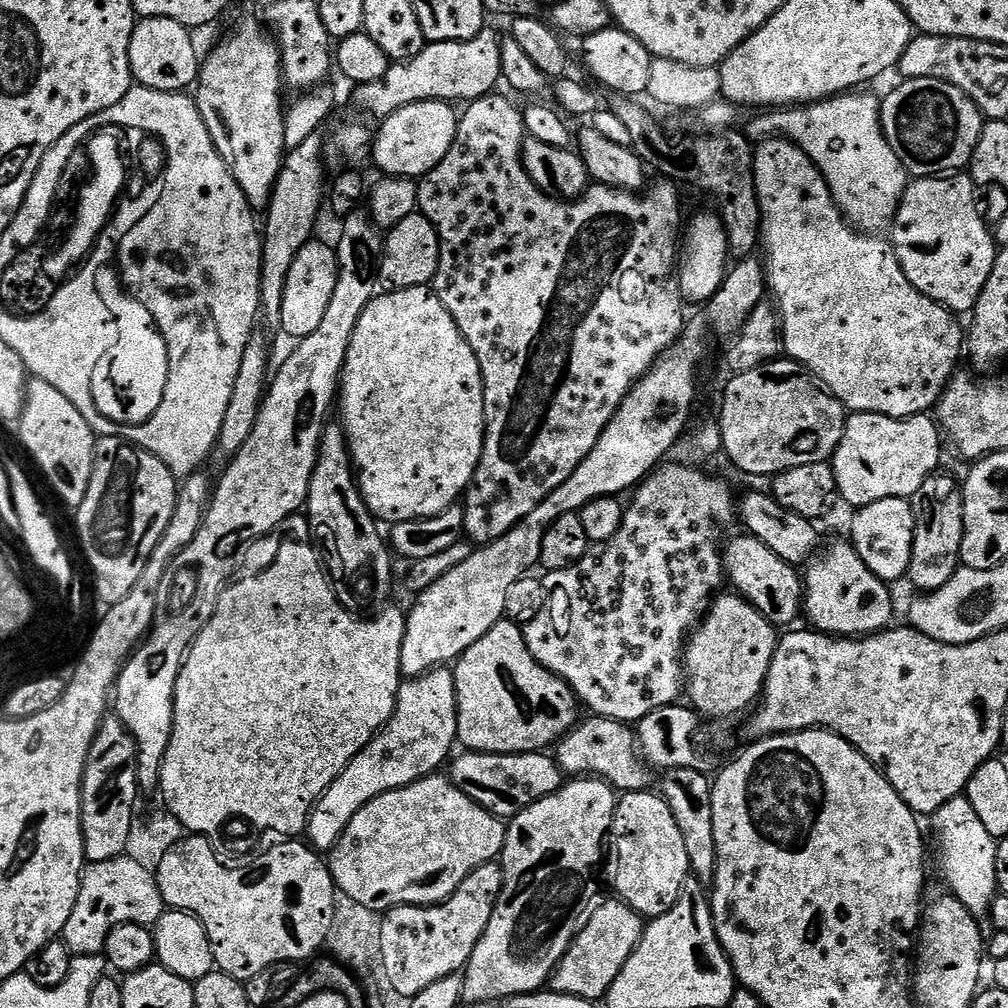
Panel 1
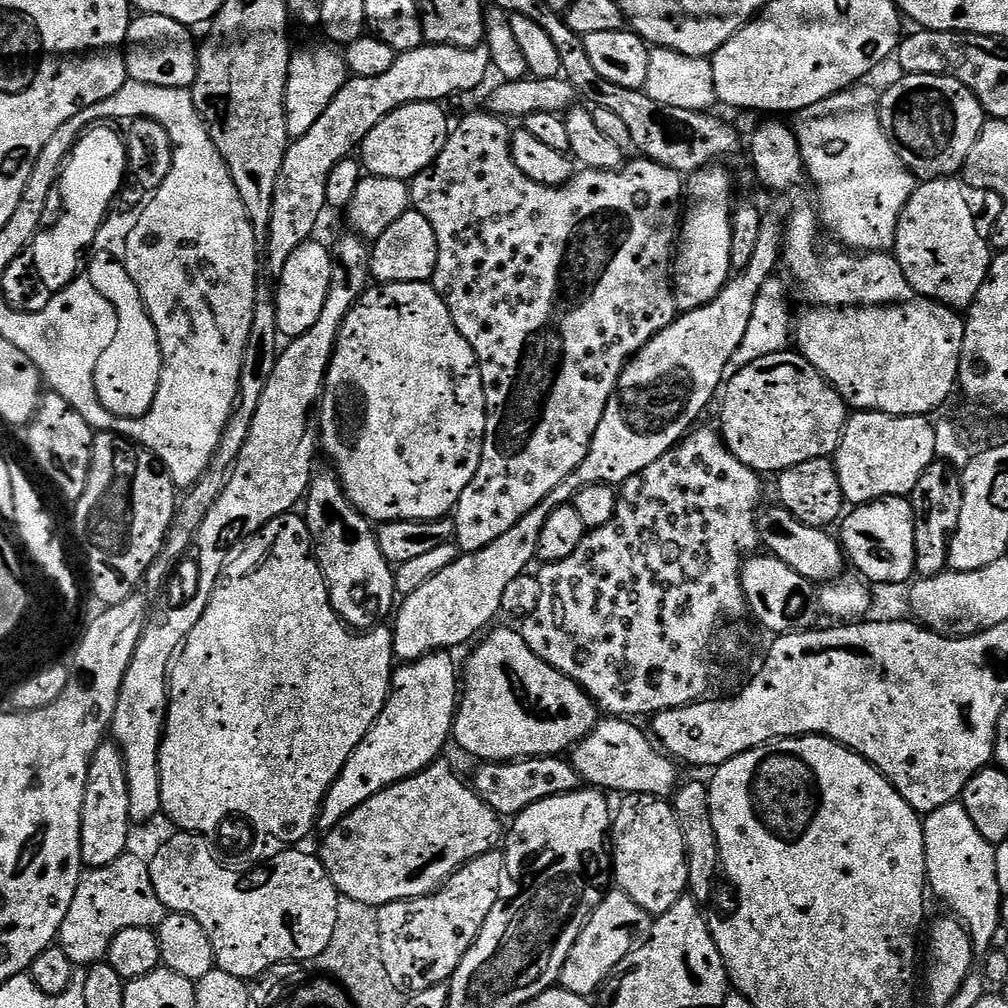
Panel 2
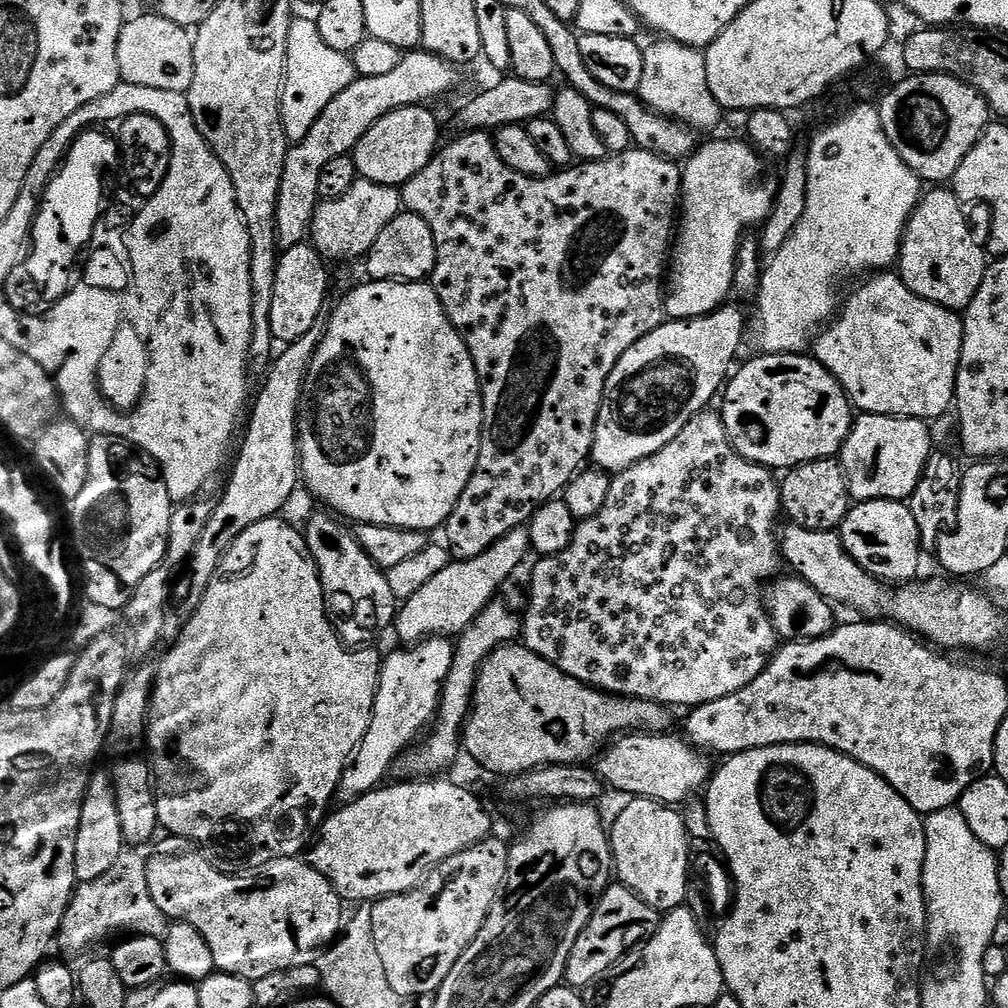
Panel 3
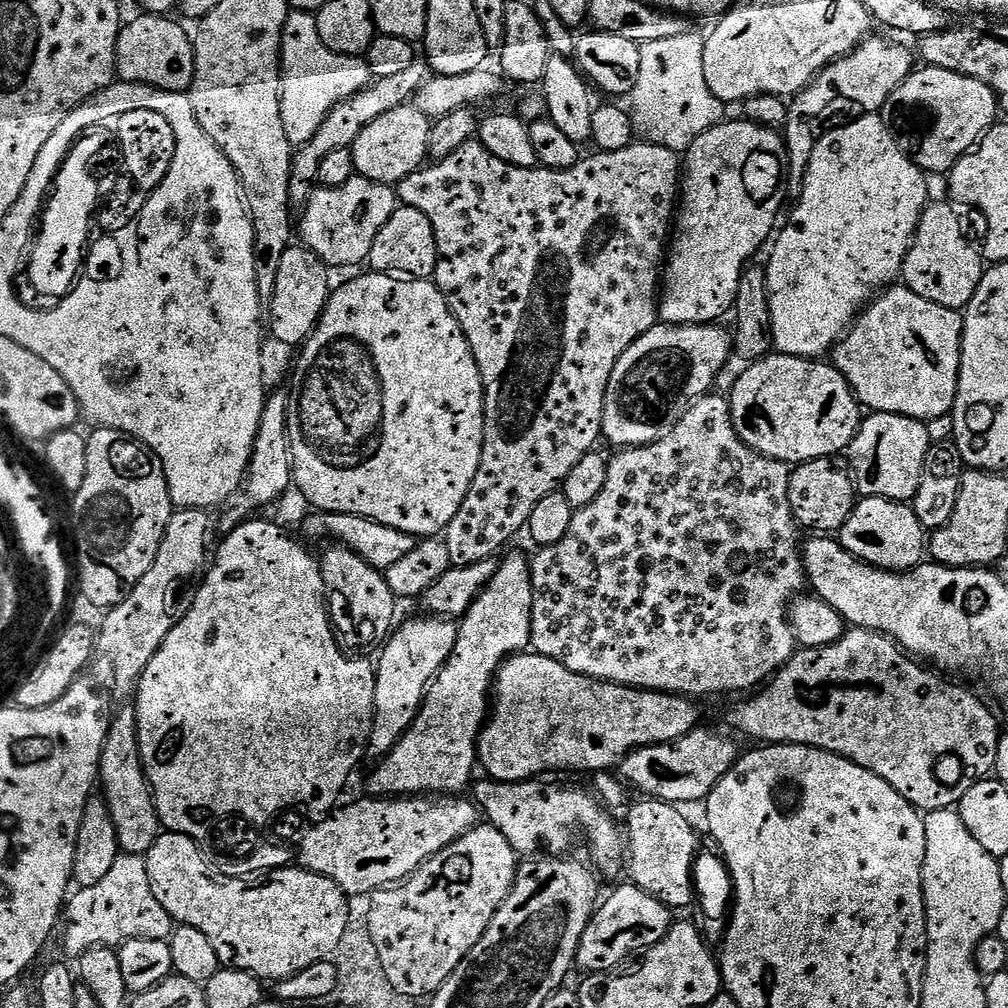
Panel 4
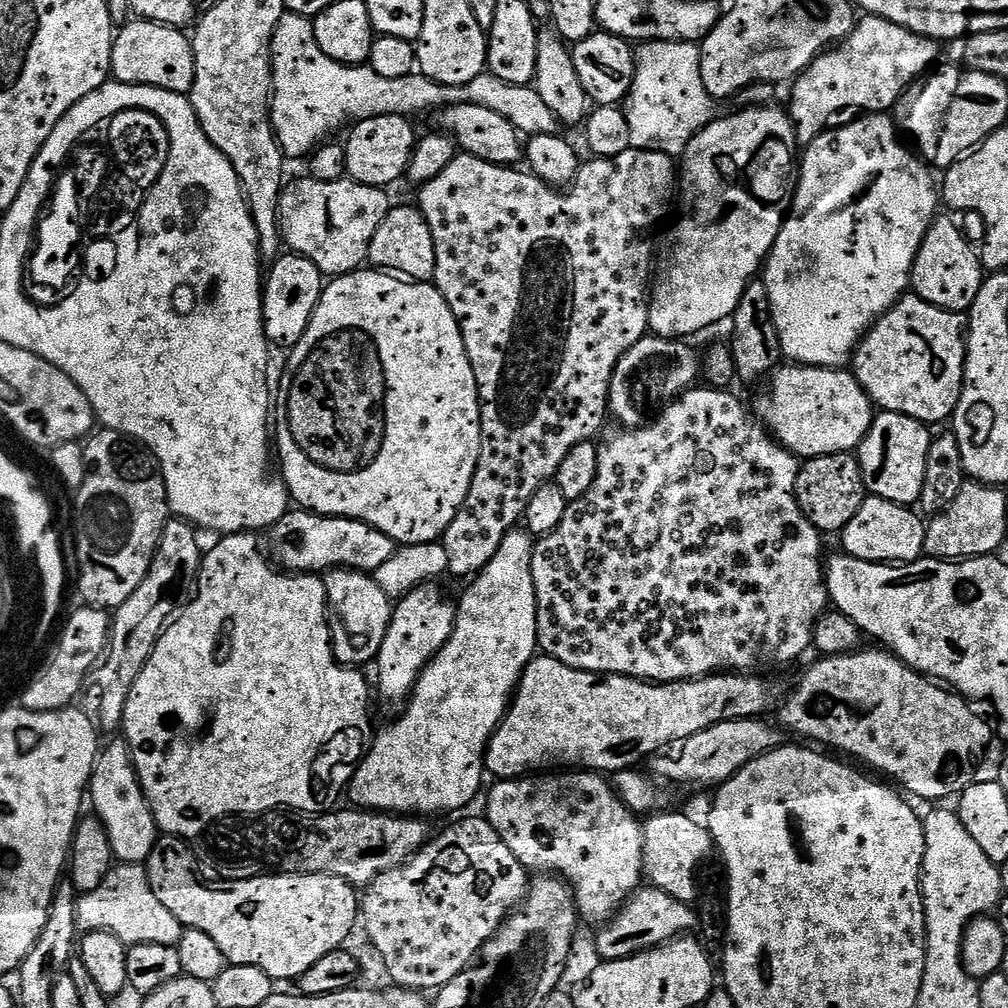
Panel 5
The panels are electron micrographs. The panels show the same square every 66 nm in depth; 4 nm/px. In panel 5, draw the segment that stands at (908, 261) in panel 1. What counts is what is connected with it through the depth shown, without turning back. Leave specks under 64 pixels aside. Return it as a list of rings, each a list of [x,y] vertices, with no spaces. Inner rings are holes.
[[[941,215],[932,221],[912,267],[910,288],[915,295],[942,310],[967,313],[968,307],[978,298],[978,290],[986,275],[977,249],[968,245],[966,237],[950,217]]]

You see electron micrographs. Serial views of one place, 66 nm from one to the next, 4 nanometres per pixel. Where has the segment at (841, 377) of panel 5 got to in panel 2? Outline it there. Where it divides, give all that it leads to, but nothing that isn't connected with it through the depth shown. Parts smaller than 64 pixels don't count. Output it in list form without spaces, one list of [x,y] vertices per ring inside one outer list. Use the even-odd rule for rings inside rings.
[[[785,350],[766,354],[750,366],[737,368],[727,377],[722,388],[724,405],[720,408],[719,431],[733,454],[746,466],[761,474],[779,474],[798,462],[810,462],[814,458],[831,457],[848,423],[850,409],[844,398],[836,393],[835,388],[825,380],[824,375],[805,356],[796,350]]]

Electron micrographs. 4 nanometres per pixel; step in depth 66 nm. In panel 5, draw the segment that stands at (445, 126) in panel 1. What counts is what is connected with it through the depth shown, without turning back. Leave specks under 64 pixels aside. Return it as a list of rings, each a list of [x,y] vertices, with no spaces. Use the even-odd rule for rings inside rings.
[[[371,116],[355,121],[352,133],[343,141],[346,150],[347,175],[359,184],[387,189],[408,171],[412,152],[416,149],[418,132],[412,129],[413,121],[406,116]]]

